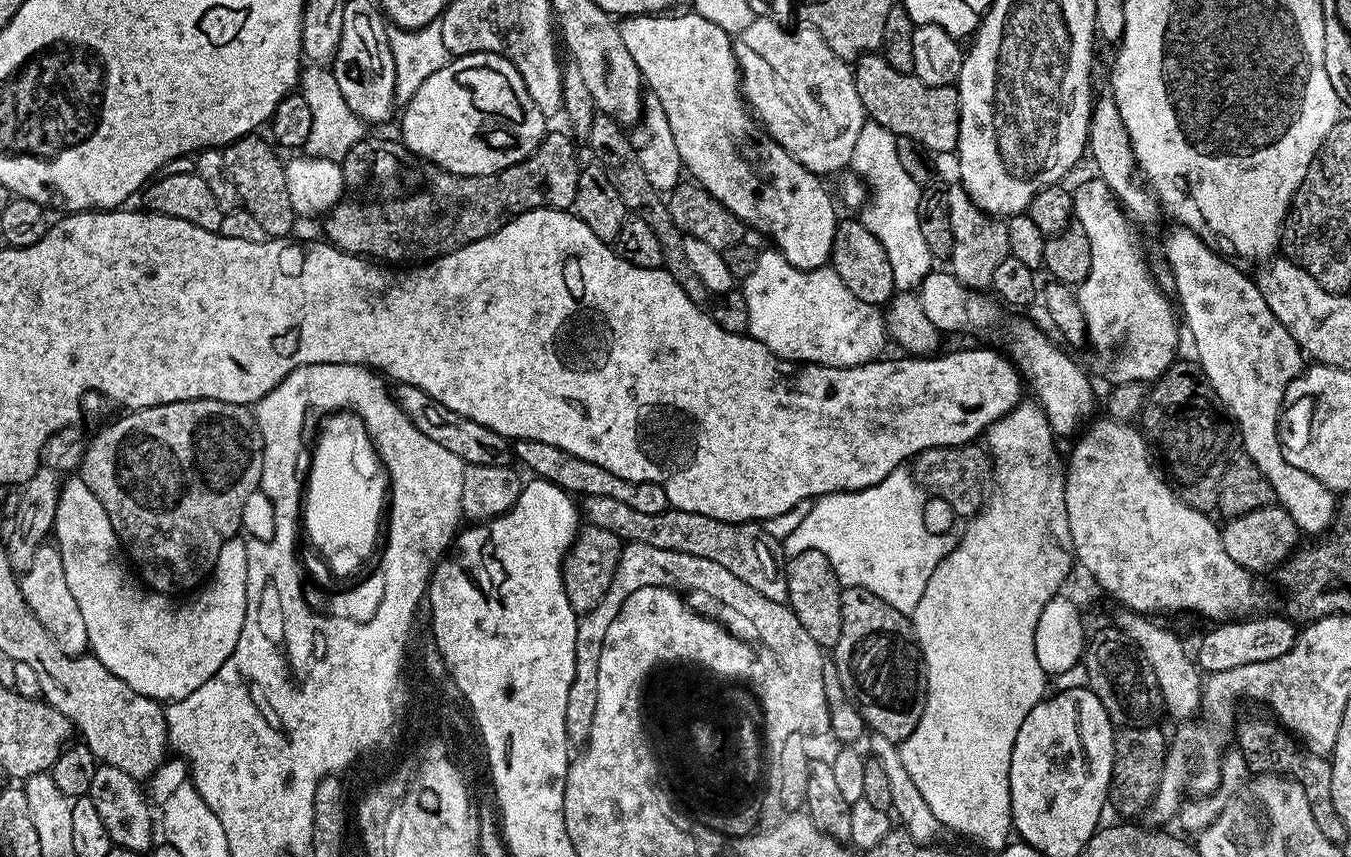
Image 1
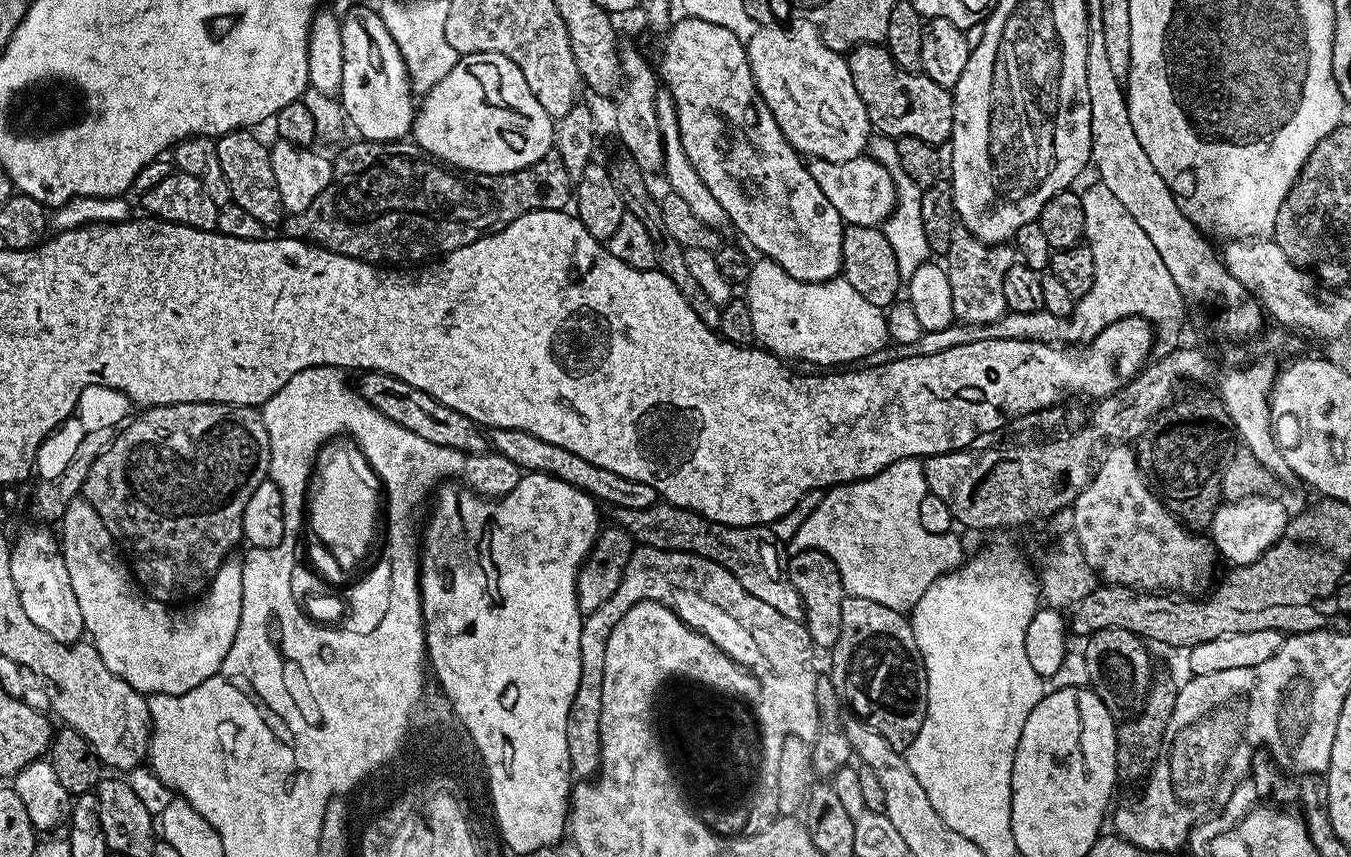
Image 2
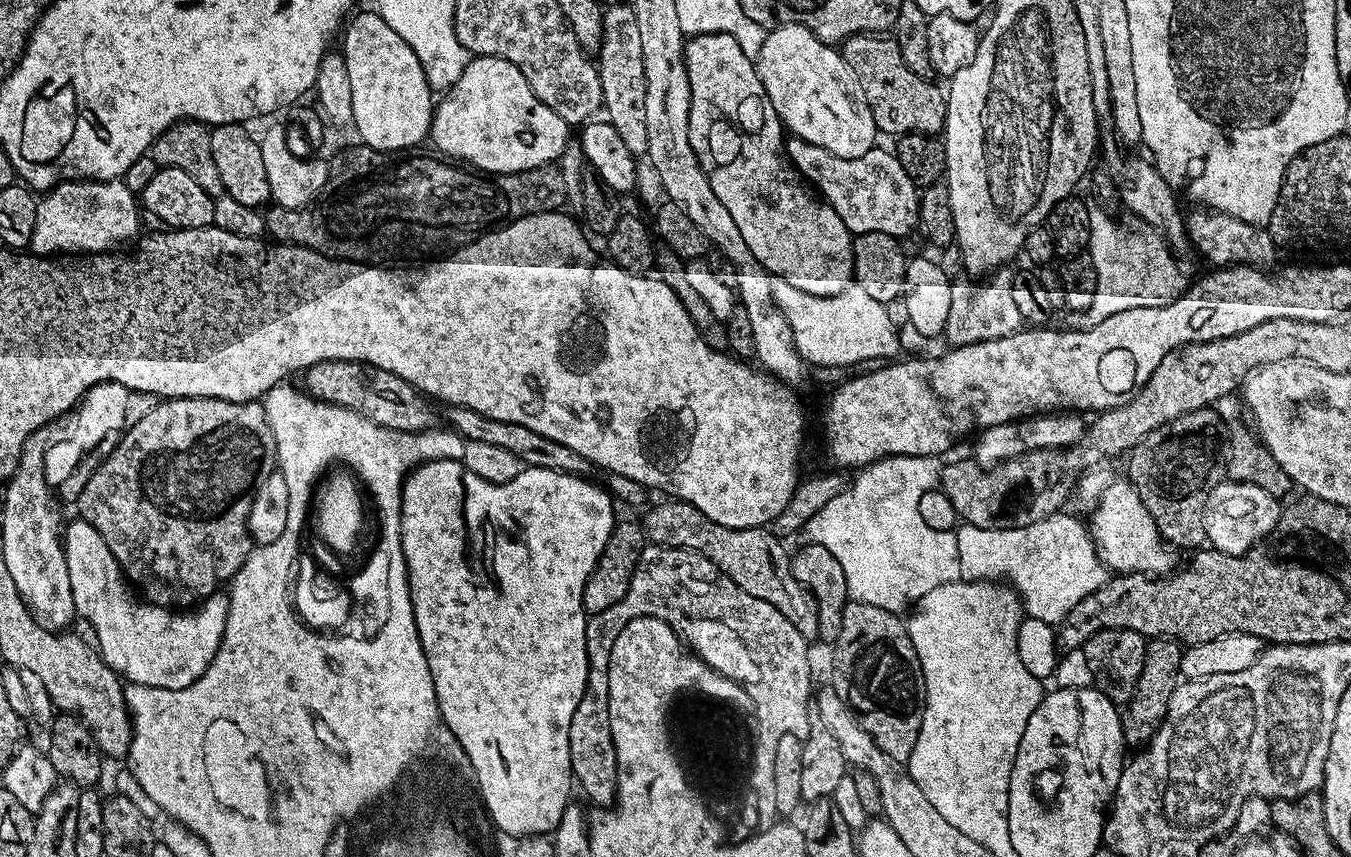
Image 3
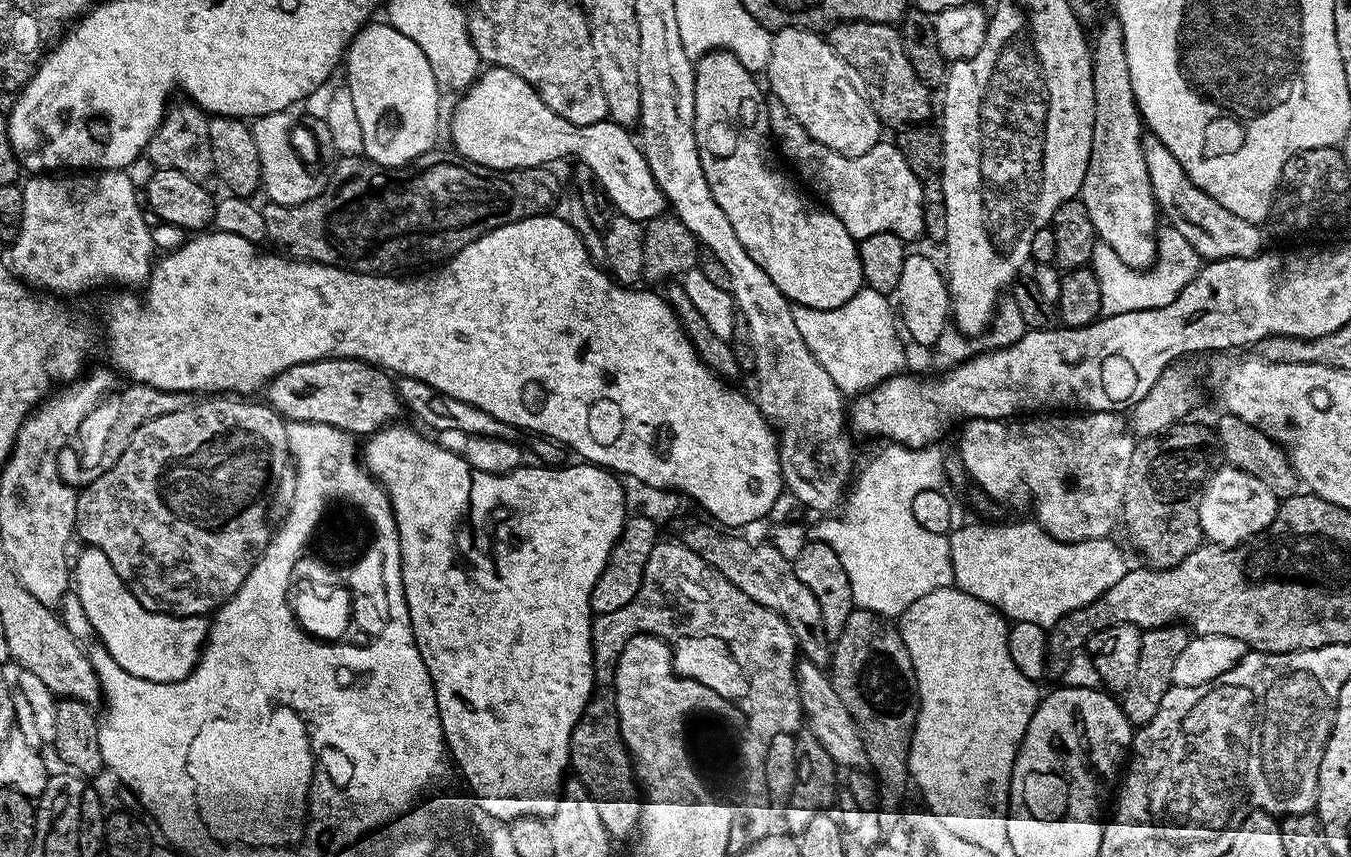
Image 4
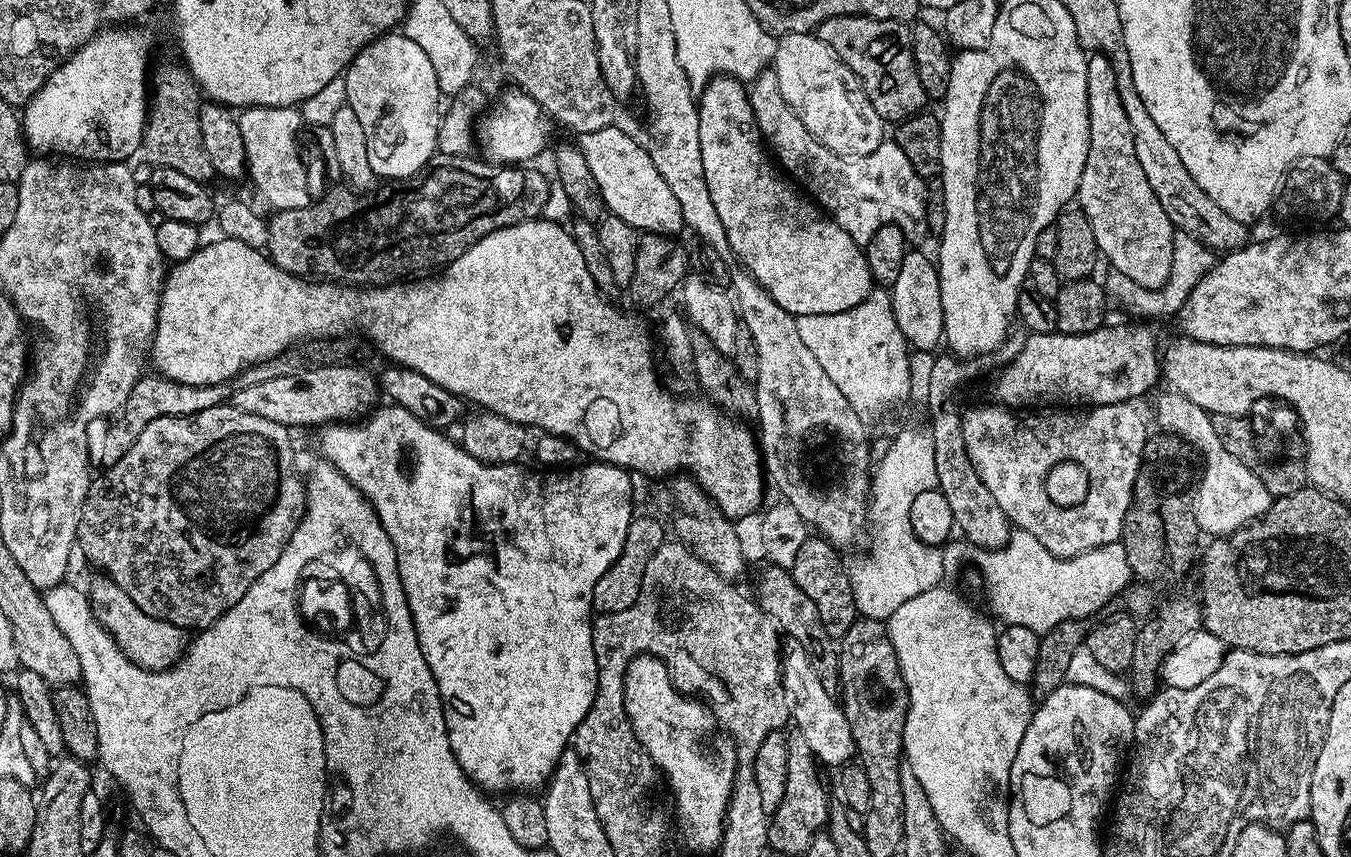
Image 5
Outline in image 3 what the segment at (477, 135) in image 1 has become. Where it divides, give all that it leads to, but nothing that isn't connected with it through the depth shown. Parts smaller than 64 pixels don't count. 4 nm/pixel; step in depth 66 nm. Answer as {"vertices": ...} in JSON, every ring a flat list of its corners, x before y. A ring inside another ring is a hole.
{"vertices":[[497,56,469,59,466,70,453,88,447,89,445,96,448,97,441,104,439,101,432,113,430,140,436,143,437,153,445,152,440,154,482,172,524,172,527,168,543,168,549,163,548,147,556,136,557,114,530,90,530,82,526,82,522,70,509,60]]}

